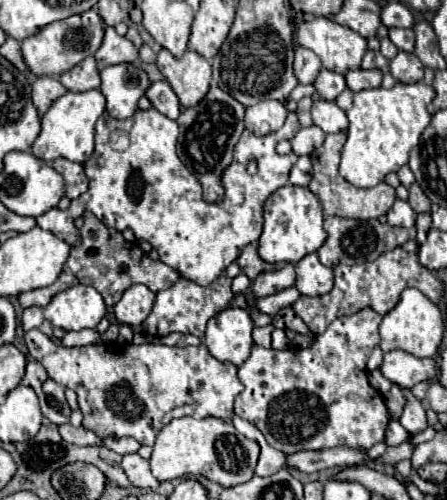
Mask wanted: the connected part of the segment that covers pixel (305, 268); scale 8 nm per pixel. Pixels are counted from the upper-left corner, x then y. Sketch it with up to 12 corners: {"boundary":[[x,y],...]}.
{"boundary":[[317,254],[295,264],[297,290],[321,296],[333,288],[333,270]]}

